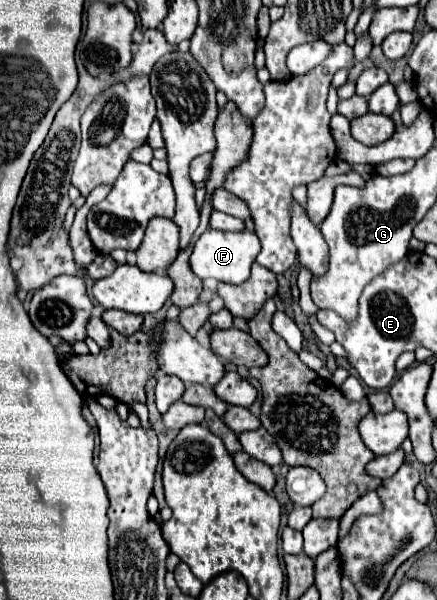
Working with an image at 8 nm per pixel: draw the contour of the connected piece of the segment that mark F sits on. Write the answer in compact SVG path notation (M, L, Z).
M208 229L206 233L200 235L200 239L194 243L194 251L190 257L192 271L200 279L214 277L222 283L234 283L240 285L250 277L250 267L256 261L256 255L260 253L260 241L256 233L242 231L242 233L224 233L216 229Z

